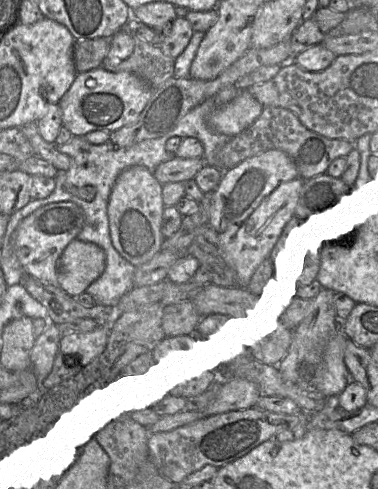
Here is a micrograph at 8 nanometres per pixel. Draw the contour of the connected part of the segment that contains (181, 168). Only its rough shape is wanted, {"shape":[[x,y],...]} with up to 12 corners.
{"shape":[[172,157],[154,171],[162,184],[187,182],[205,167],[204,159]]}

